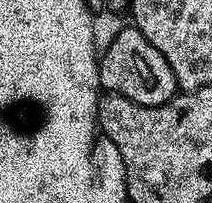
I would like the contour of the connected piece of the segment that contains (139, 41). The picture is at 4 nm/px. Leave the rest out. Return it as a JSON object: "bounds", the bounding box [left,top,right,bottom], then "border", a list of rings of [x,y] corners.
{"bounds":[99,26,177,106],"border":[[[133,26],[123,28],[99,56],[99,86],[104,93],[124,96],[141,106],[161,106],[177,95],[177,85],[169,62],[161,58],[161,50]]]}

